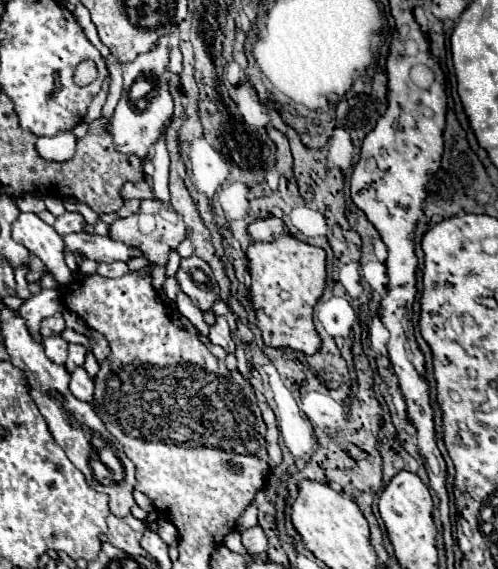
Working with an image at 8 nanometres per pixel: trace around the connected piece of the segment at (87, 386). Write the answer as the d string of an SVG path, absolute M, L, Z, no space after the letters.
M76 368L76 370L72 372L70 390L72 390L72 394L74 394L78 400L82 400L82 402L92 402L94 382L92 382L92 378L86 374L84 368Z

